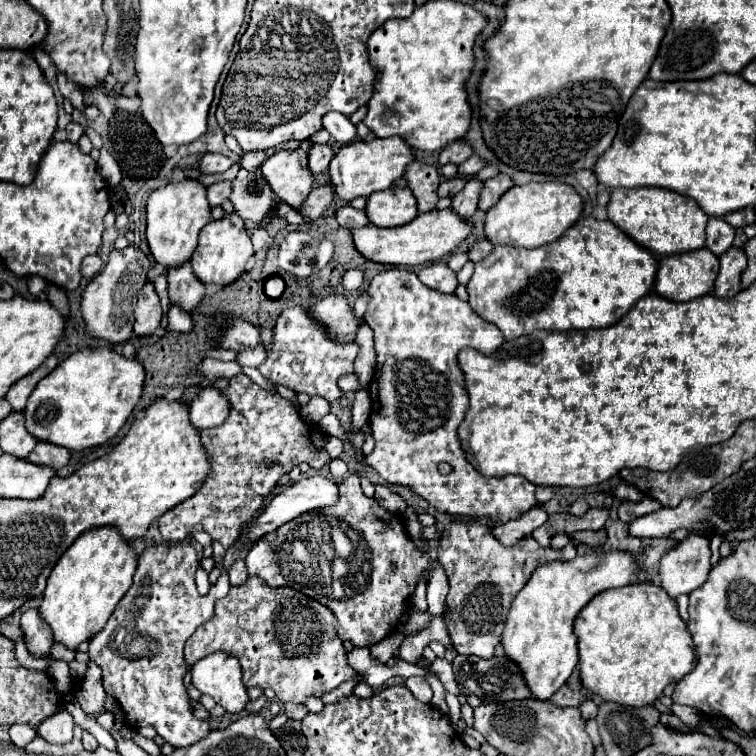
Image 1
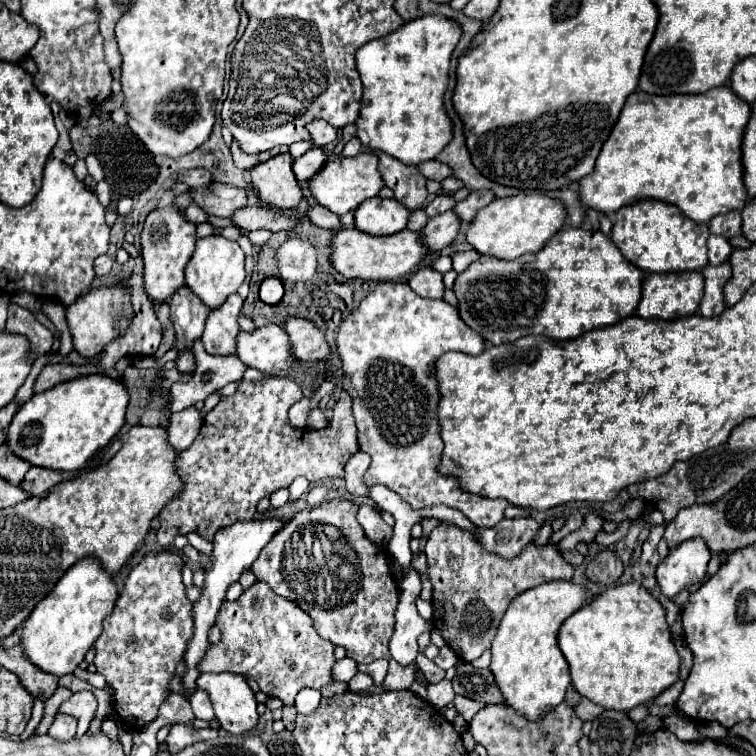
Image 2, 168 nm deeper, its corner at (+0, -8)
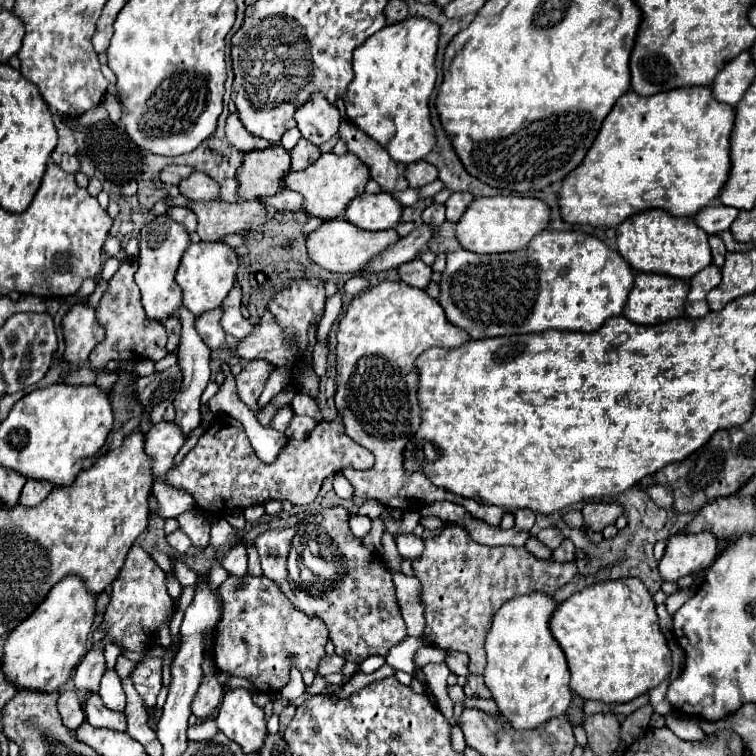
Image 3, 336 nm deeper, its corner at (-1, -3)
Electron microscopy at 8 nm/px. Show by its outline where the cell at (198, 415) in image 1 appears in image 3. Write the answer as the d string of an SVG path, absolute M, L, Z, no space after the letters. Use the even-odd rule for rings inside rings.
M160 421L146 433L146 451L152 457L156 477L164 477L174 465L176 453L182 449L186 437L174 421Z

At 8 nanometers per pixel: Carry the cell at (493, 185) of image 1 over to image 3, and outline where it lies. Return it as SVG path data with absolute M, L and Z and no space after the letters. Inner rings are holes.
M452 193L452 197L444 203L446 205L446 219L448 221L460 221L464 211L468 209L468 203L472 203L474 195L470 193Z

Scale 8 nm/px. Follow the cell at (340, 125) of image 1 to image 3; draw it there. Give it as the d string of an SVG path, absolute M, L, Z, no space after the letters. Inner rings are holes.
M312 95L312 99L302 105L294 115L298 129L304 139L314 145L326 143L340 125L340 113L322 95Z

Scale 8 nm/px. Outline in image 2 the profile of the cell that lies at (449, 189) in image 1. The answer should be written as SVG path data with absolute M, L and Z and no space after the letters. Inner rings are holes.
M439 194L439 196L435 196L435 198L425 206L425 214L427 214L429 218L433 218L433 216L437 216L437 214L443 214L443 212L451 210L453 206L455 206L455 200L453 200L449 194Z

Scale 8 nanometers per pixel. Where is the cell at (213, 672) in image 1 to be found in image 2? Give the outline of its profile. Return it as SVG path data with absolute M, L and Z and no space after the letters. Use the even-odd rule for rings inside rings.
M201 674L197 686L211 696L215 716L229 734L245 734L259 722L257 702L239 674Z

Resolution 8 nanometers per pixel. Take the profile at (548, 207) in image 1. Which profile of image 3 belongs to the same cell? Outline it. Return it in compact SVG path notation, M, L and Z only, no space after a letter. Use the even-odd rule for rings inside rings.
M506 195L506 197L478 197L474 199L456 225L460 245L474 253L508 253L524 249L534 235L546 229L550 221L550 207L536 197Z

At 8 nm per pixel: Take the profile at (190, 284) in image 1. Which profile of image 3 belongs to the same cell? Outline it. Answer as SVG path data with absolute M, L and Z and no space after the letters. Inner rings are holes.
M184 305L178 311L180 323L182 323L182 337L180 337L180 345L178 345L178 365L182 371L182 385L180 391L174 399L174 407L176 407L176 423L182 427L184 435L188 435L192 429L196 429L202 421L200 417L200 397L210 381L210 361L212 361L212 351L204 345L204 341L200 339L198 331L196 331L196 315L192 315Z

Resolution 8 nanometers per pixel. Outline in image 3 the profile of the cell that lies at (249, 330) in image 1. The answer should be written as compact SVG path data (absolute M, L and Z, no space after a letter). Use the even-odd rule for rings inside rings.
M222 307L218 309L212 309L212 311L206 311L204 315L198 317L196 321L196 329L202 337L202 341L212 349L212 351L218 351L226 345L226 333L224 329L220 327L220 319L222 319Z

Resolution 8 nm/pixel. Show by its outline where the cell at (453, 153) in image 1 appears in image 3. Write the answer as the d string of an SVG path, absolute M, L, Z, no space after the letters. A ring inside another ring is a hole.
M416 161L406 167L406 179L410 187L424 187L438 179L438 169L428 161Z

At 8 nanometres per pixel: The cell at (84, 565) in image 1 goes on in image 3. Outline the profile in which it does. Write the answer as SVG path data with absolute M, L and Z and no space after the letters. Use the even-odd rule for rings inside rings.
M68 575L52 587L48 599L12 631L4 643L2 667L8 679L18 685L18 689L38 689L38 691L58 691L60 685L72 675L72 669L80 663L82 655L88 651L88 635L96 619L96 595L76 579Z

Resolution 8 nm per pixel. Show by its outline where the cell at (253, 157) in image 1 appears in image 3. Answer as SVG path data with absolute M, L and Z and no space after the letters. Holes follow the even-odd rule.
M236 113L226 119L226 139L228 139L230 145L234 145L242 153L258 151L258 149L266 149L266 147L272 147L274 145L274 143L268 143L266 139L260 139L260 137L250 135L244 129L244 125L238 121L238 115Z

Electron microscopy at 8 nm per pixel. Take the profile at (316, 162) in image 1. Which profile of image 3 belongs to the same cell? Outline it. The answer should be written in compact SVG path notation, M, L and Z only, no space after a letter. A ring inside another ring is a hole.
M300 139L298 145L290 151L290 155L292 155L290 171L300 171L300 169L306 169L308 165L312 165L322 153L320 153L320 149L316 145L308 143L306 139Z

